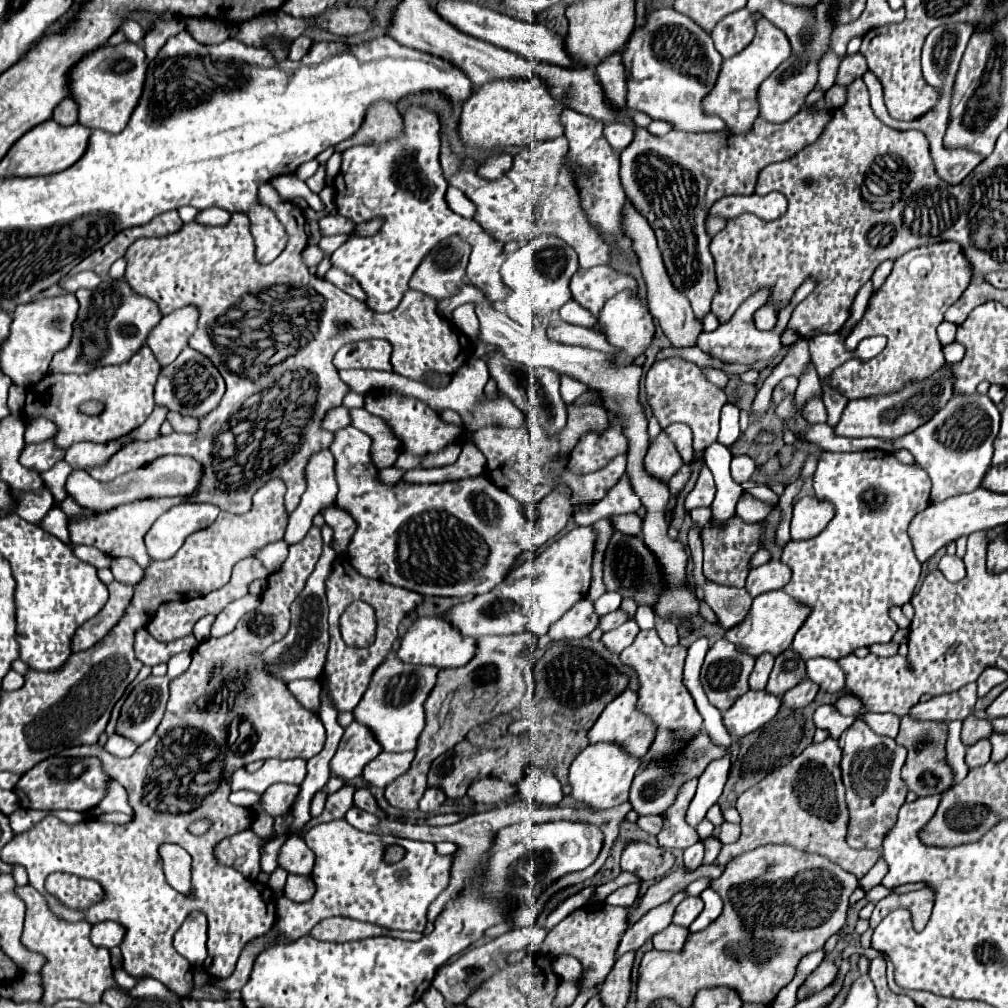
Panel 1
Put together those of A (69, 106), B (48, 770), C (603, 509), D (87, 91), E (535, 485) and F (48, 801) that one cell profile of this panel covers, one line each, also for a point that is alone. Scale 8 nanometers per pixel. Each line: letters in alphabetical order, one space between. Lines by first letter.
A
B F
C
D
E

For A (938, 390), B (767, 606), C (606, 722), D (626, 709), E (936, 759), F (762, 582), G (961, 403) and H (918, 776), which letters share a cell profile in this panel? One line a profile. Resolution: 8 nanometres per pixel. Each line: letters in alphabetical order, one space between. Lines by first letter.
A
B
C D
E H
F
G

